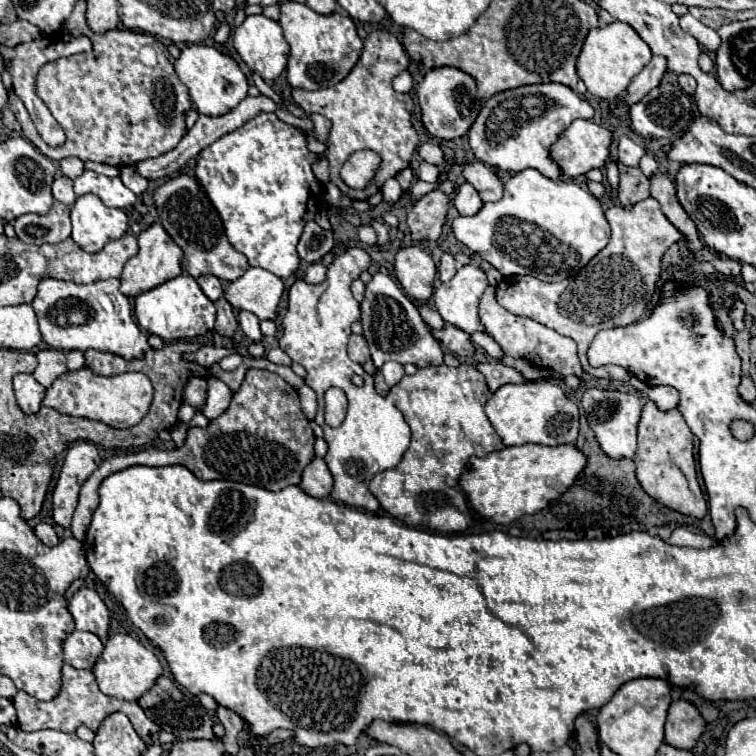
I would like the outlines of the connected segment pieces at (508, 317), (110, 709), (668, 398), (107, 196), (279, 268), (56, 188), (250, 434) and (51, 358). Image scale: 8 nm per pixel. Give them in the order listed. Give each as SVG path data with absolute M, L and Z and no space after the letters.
M487 287L481 297L479 321L485 327L485 335L493 337L499 343L499 347L503 351L501 363L517 369L525 381L539 381L539 379L549 379L549 377L565 379L567 375L575 375L575 377L583 375L575 341L559 335L557 331L553 331L533 319L517 317L517 315L505 311L495 299L495 287Z
M67 663L63 665L63 687L61 687L61 693L53 701L47 701L47 703L45 701L37 701L29 693L19 691L15 695L15 699L13 699L13 705L17 709L17 723L27 733L39 731L39 729L55 729L55 731L75 733L75 729L79 725L85 725L93 733L97 733L99 725L115 711L121 711L121 713L125 713L129 717L129 721L135 727L139 737L155 735L159 731L159 727L151 719L147 719L147 715L143 713L143 709L139 707L137 701L119 701L119 699L113 699L113 697L101 693L99 687L97 687L93 671L77 671L75 667L69 667Z
M649 387L647 397L661 409L661 411L669 411L675 409L679 403L679 395L673 387Z
M85 171L83 175L79 175L75 179L75 193L77 195L93 193L107 207L117 207L117 209L133 207L137 201L135 193L131 189L127 189L119 177L99 175L95 171Z
M261 113L253 117L241 129L217 139L213 145L199 153L195 177L205 189L211 203L217 207L229 243L249 259L251 267L271 271L279 279L287 279L297 271L297 241L307 219L317 213L319 197L323 195L323 185L315 179L311 171L313 161L317 161L317 155L307 149L307 139L303 137L303 133L279 121L275 113Z
M59 175L53 183L53 197L65 205L73 205L77 195L73 193L73 181L65 175Z
M249 369L245 373L241 389L233 395L229 409L221 417L213 419L205 429L189 427L183 447L173 451L161 451L149 447L137 453L125 453L125 455L115 455L105 459L101 467L97 467L97 471L81 487L79 507L73 515L71 533L77 541L85 539L85 531L89 527L91 515L99 503L97 491L101 481L121 469L133 465L153 465L153 467L183 465L203 481L225 479L225 481L263 487L269 491L281 491L301 481L301 471L315 457L313 441L315 435L309 427L307 417L301 411L297 391L277 373L265 369Z
M41 349L37 353L37 359L39 359L39 365L35 369L35 379L43 385L43 387L51 387L53 381L67 373L67 359L65 359L65 353L63 351L57 351L57 349Z

